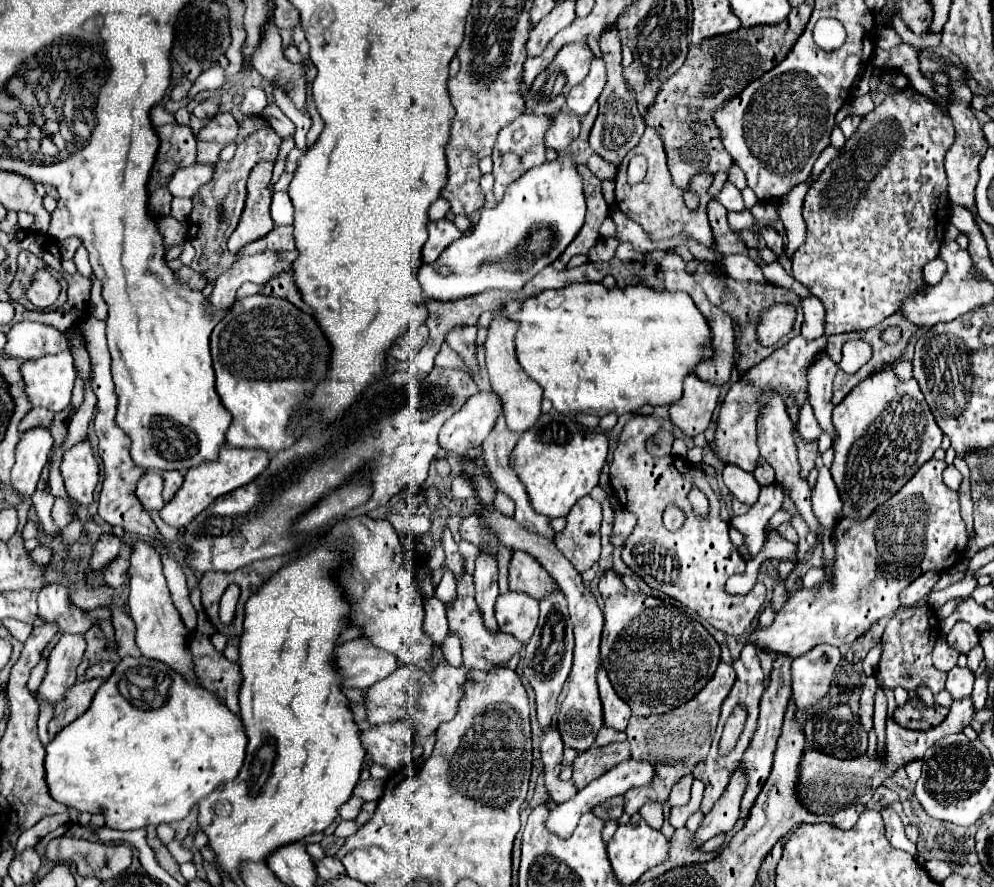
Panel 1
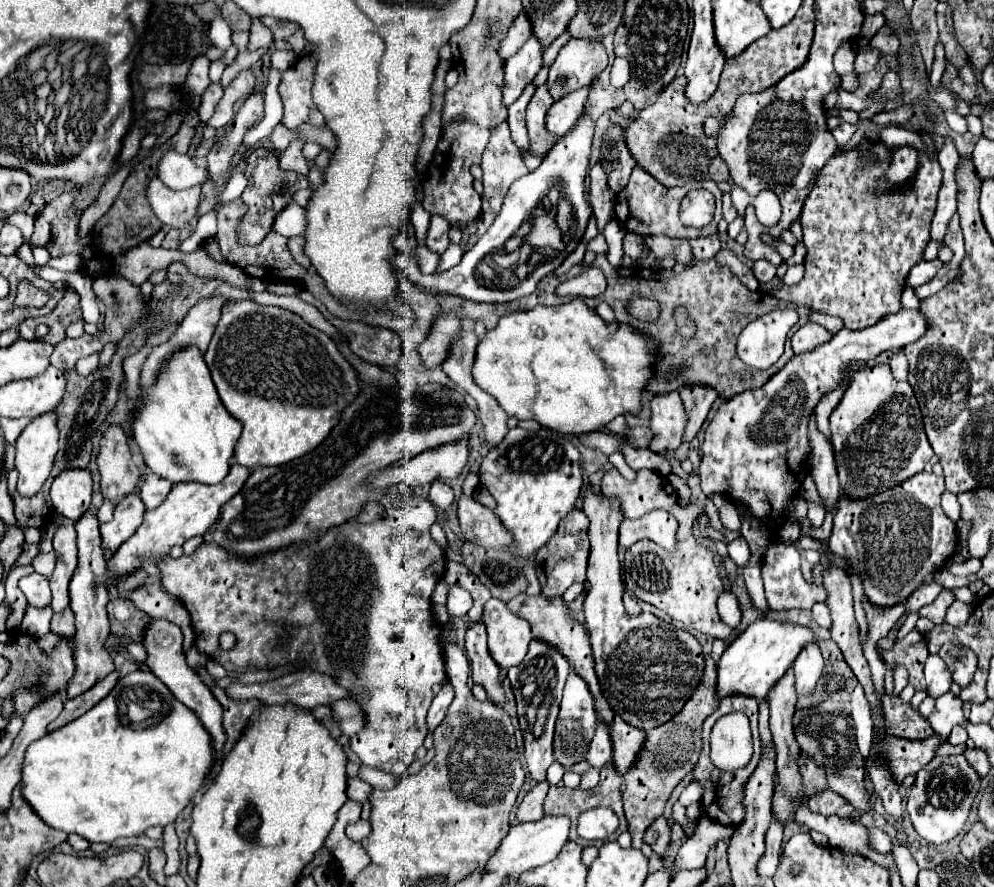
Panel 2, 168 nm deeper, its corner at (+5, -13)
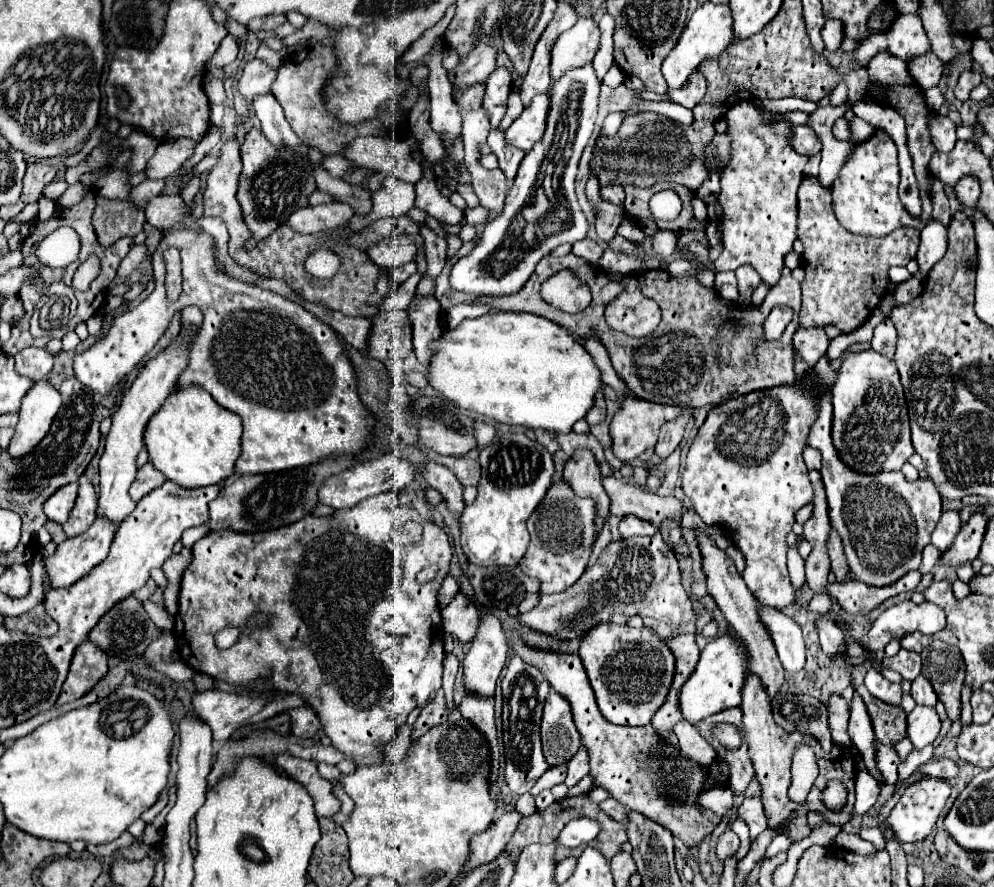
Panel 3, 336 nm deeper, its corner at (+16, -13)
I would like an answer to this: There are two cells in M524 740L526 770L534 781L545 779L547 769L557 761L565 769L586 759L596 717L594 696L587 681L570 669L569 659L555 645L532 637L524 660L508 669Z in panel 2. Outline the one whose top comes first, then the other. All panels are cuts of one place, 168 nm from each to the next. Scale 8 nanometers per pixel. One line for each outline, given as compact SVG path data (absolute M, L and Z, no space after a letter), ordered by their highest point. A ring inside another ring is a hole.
M532 637L524 660L508 669L508 676L517 704L517 714L524 740L526 770L534 781L545 779L547 769L554 761L553 742L563 689L570 674L570 663L555 645Z
M570 669L563 689L563 697L554 730L552 745L554 761L568 769L573 764L586 759L592 736L595 733L596 717L598 717L598 711L595 709L594 696L587 685L587 681L579 676L575 669Z

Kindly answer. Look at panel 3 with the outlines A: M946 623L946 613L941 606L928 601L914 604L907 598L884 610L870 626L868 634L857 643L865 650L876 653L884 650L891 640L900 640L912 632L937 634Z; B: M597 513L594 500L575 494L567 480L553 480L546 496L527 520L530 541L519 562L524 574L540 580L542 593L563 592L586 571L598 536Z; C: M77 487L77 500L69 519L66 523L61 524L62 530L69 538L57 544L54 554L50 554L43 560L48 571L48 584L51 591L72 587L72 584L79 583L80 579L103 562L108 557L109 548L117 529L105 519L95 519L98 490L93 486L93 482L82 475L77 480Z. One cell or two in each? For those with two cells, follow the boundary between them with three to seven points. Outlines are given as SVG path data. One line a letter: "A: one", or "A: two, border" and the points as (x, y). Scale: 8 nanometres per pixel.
A: one
B: one
C: two, border (95, 519), (81, 533), (74, 537), (69, 537)

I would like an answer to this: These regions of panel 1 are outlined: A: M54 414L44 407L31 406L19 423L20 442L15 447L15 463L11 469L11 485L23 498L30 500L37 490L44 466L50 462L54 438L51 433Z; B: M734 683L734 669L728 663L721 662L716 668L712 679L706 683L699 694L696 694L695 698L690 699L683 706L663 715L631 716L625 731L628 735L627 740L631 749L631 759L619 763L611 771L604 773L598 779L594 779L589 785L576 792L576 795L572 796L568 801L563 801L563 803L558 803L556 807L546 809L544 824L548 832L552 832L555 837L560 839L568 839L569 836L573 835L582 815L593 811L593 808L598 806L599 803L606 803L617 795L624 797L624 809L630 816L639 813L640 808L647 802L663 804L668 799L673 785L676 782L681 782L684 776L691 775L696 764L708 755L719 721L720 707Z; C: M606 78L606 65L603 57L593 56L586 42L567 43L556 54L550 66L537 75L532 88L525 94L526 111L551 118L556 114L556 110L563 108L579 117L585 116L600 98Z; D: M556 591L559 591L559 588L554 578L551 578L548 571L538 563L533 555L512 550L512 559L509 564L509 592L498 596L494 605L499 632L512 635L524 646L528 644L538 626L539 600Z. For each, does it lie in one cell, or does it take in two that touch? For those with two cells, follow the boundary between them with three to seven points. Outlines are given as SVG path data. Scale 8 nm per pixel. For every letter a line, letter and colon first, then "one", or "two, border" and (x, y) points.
A: two, border (50, 428), (41, 425), (34, 426), (21, 434)
B: two, border (631, 759), (648, 762), (654, 771), (654, 777), (645, 785), (630, 788), (622, 795)
C: two, border (593, 56), (588, 72), (565, 95), (564, 105), (566, 108)
D: two, border (509, 592), (525, 592), (538, 601)

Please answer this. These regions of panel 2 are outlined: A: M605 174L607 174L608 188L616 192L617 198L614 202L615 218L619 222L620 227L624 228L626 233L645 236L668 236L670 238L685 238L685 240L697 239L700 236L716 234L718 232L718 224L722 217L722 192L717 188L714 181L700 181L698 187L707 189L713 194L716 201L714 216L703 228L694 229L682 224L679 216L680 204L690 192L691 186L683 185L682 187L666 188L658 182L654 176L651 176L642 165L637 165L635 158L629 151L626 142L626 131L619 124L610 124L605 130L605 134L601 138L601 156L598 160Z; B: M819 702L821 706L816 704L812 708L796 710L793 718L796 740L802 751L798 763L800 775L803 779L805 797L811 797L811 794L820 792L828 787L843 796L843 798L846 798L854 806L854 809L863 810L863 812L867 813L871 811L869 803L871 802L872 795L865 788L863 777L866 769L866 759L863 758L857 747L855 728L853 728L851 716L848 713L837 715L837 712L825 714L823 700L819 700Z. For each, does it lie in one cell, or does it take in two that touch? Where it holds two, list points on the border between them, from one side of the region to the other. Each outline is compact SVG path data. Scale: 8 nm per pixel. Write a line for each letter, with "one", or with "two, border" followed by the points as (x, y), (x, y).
A: two, border (636, 164), (631, 169), (626, 183), (618, 192)
B: two, border (802, 753), (805, 753), (823, 769), (823, 775), (828, 786)

